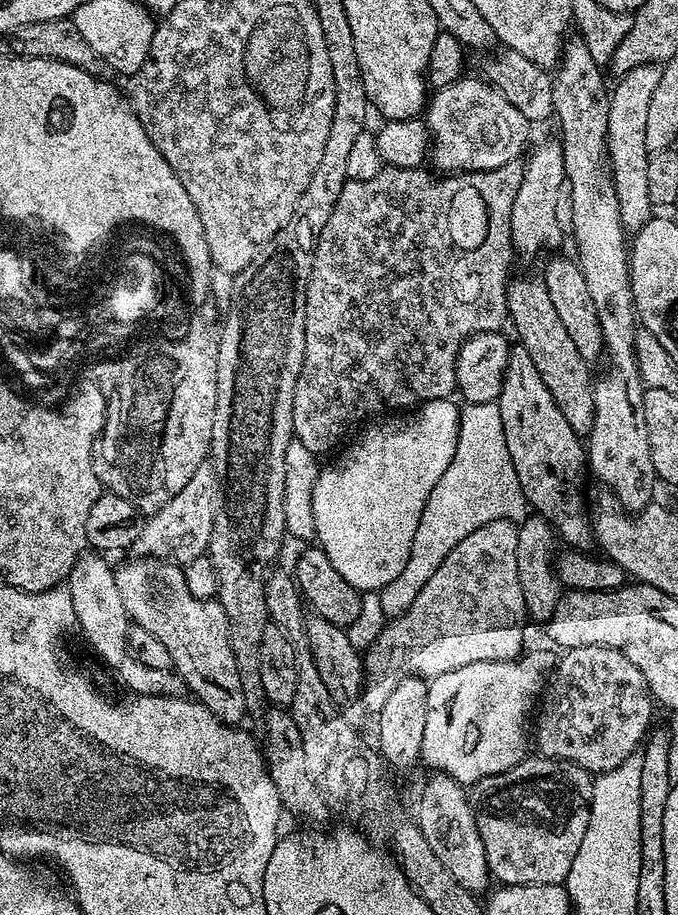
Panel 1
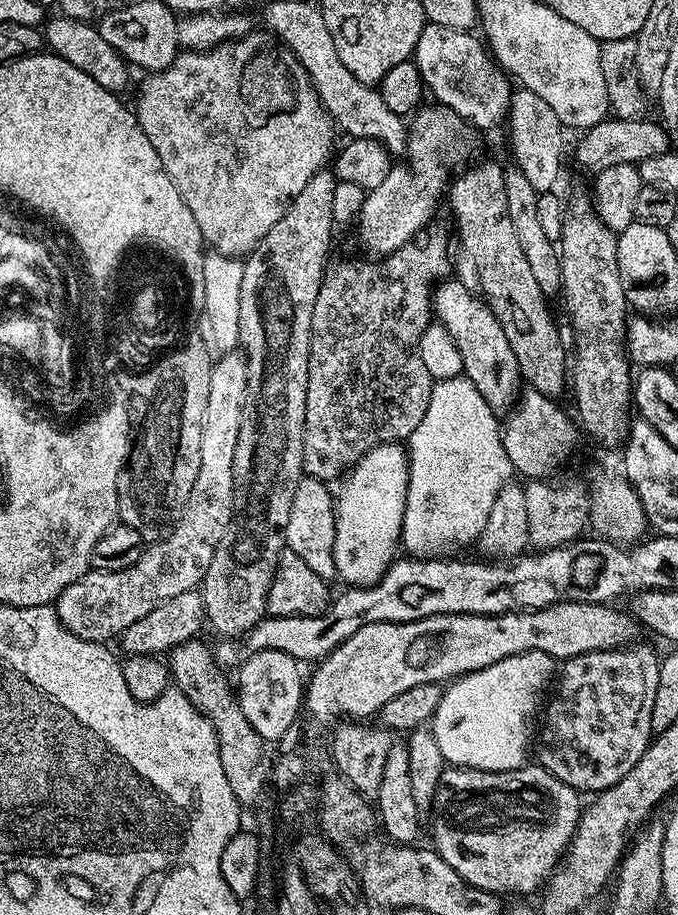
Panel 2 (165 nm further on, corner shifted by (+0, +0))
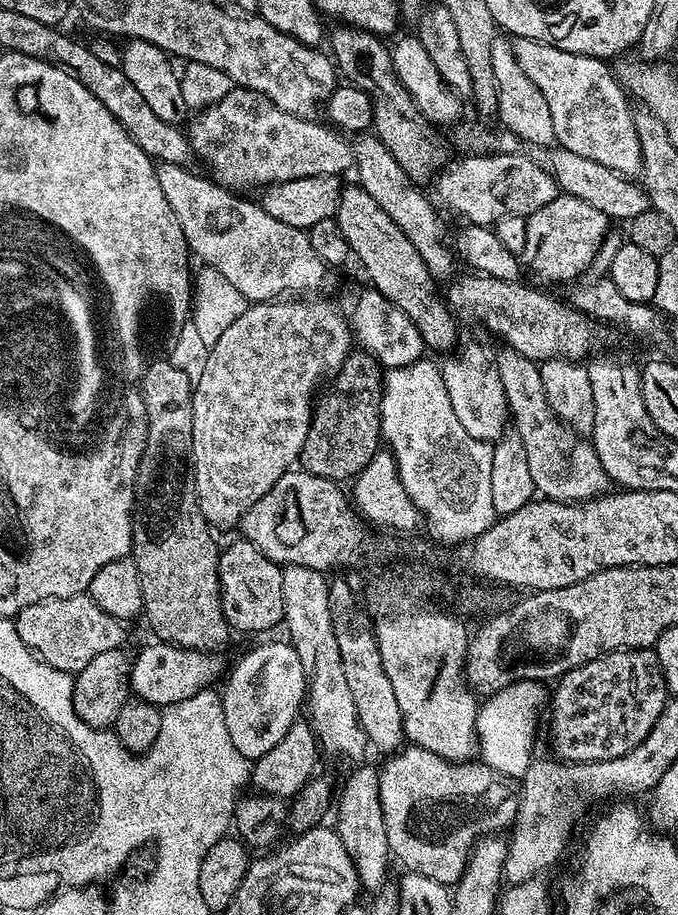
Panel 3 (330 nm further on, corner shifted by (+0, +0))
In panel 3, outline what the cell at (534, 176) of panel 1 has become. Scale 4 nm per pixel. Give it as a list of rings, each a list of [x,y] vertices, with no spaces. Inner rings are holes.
[[[498,38],[490,50],[490,58],[494,65],[494,82],[498,84],[498,106],[496,116],[501,120],[503,131],[512,133],[517,141],[524,140],[536,148],[549,147],[555,141],[554,122],[550,119],[550,106],[546,106],[546,98],[542,98],[542,90],[530,82],[526,70],[518,64],[518,58],[512,49],[512,40]]]

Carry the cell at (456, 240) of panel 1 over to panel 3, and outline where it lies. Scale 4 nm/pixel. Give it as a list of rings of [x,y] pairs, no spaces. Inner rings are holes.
[[[349,355],[339,372],[331,377],[332,389],[315,401],[310,430],[300,451],[299,467],[327,480],[351,481],[364,469],[366,462],[370,462],[370,458],[374,458],[374,454],[382,448],[382,369],[374,357],[359,355]]]

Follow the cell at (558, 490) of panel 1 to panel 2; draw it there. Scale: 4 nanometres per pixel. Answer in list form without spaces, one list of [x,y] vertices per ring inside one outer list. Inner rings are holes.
[[[445,279],[435,285],[432,294],[432,311],[435,319],[440,327],[450,334],[454,346],[458,346],[466,379],[474,382],[478,394],[486,398],[493,412],[507,413],[522,391],[518,358],[514,358],[514,350],[510,350],[510,342],[506,342],[506,334],[488,305],[477,299],[474,294],[472,297],[462,281],[452,279]]]

